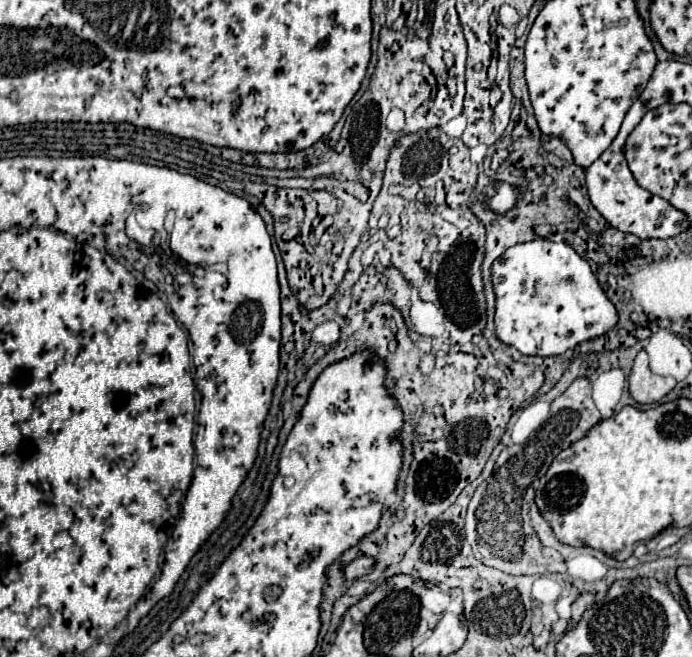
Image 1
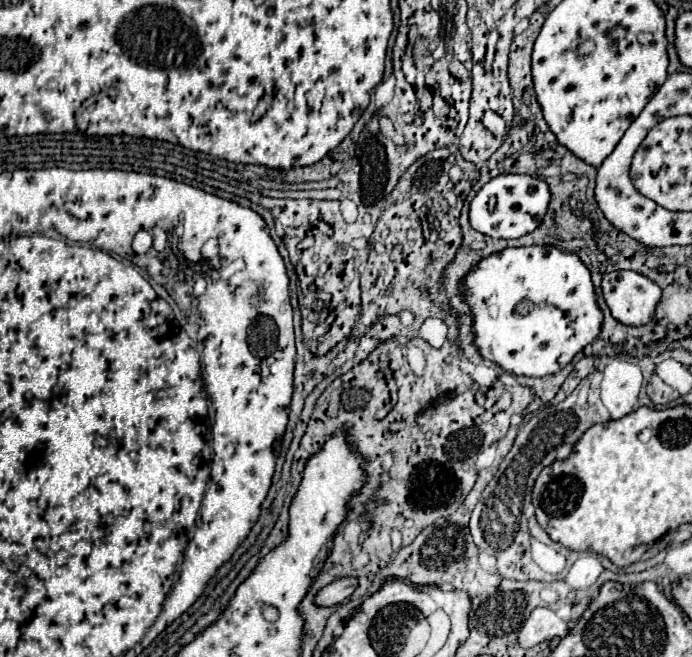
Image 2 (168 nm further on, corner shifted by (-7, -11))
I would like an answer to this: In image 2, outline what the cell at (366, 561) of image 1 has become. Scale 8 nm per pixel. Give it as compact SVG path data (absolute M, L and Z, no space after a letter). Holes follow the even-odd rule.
M338 578L332 584L324 586L316 594L316 604L318 606L334 606L342 604L346 598L352 596L352 592L358 588L358 578Z

